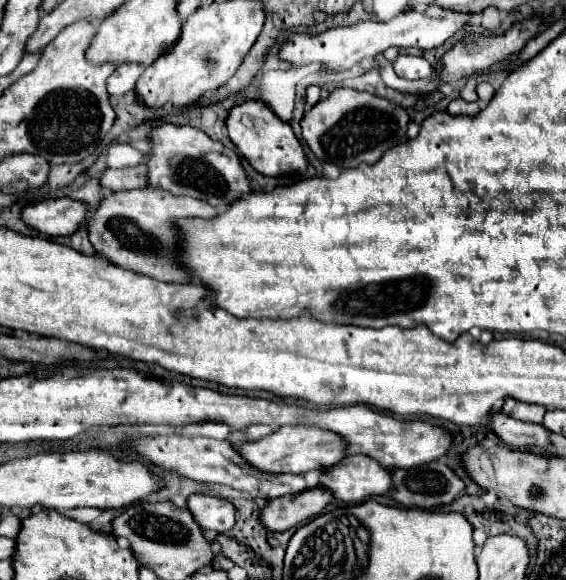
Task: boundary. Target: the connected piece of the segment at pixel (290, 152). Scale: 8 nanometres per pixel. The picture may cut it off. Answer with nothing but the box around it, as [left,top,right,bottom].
[227,100,307,176]

